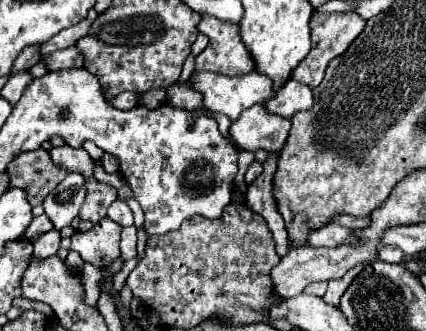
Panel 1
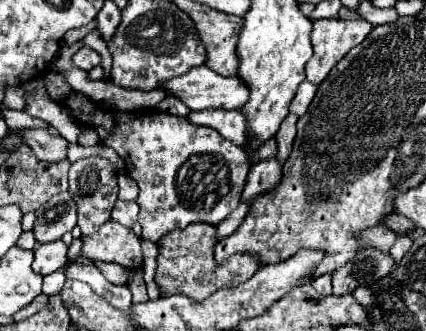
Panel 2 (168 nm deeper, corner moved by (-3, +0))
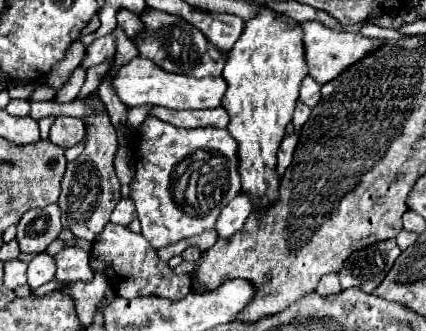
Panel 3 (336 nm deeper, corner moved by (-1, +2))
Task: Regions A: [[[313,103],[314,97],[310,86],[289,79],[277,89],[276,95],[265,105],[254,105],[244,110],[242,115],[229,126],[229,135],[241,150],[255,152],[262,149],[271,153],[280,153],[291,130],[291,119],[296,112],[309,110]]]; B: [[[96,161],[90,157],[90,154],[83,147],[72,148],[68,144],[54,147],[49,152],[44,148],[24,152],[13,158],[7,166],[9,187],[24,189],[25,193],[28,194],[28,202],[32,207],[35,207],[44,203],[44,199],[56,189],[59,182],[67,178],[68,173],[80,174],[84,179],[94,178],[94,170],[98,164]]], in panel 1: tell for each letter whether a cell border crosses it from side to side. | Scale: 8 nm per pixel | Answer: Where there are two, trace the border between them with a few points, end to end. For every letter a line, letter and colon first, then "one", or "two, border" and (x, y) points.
A: two, border (265, 105), (264, 107), (270, 113), (290, 119)
B: two, border (49, 152), (51, 160), (68, 172)

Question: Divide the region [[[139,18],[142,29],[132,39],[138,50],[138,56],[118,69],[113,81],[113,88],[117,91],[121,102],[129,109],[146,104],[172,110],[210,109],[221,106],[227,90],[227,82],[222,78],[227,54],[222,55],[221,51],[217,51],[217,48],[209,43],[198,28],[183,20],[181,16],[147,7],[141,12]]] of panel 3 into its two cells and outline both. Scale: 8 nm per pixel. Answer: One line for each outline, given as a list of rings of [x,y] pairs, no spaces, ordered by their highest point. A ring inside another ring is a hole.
[[[147,7],[141,12],[139,18],[142,29],[136,33],[132,42],[140,58],[148,58],[154,61],[158,68],[172,74],[184,74],[193,78],[222,76],[227,54],[222,55],[221,51],[217,51],[198,28],[183,20],[181,16]]]
[[[136,56],[118,69],[113,81],[113,88],[125,106],[133,108],[146,104],[154,107],[171,108],[172,110],[218,108],[224,99],[227,82],[222,76],[193,78],[184,74],[172,74],[158,68],[154,61]]]

